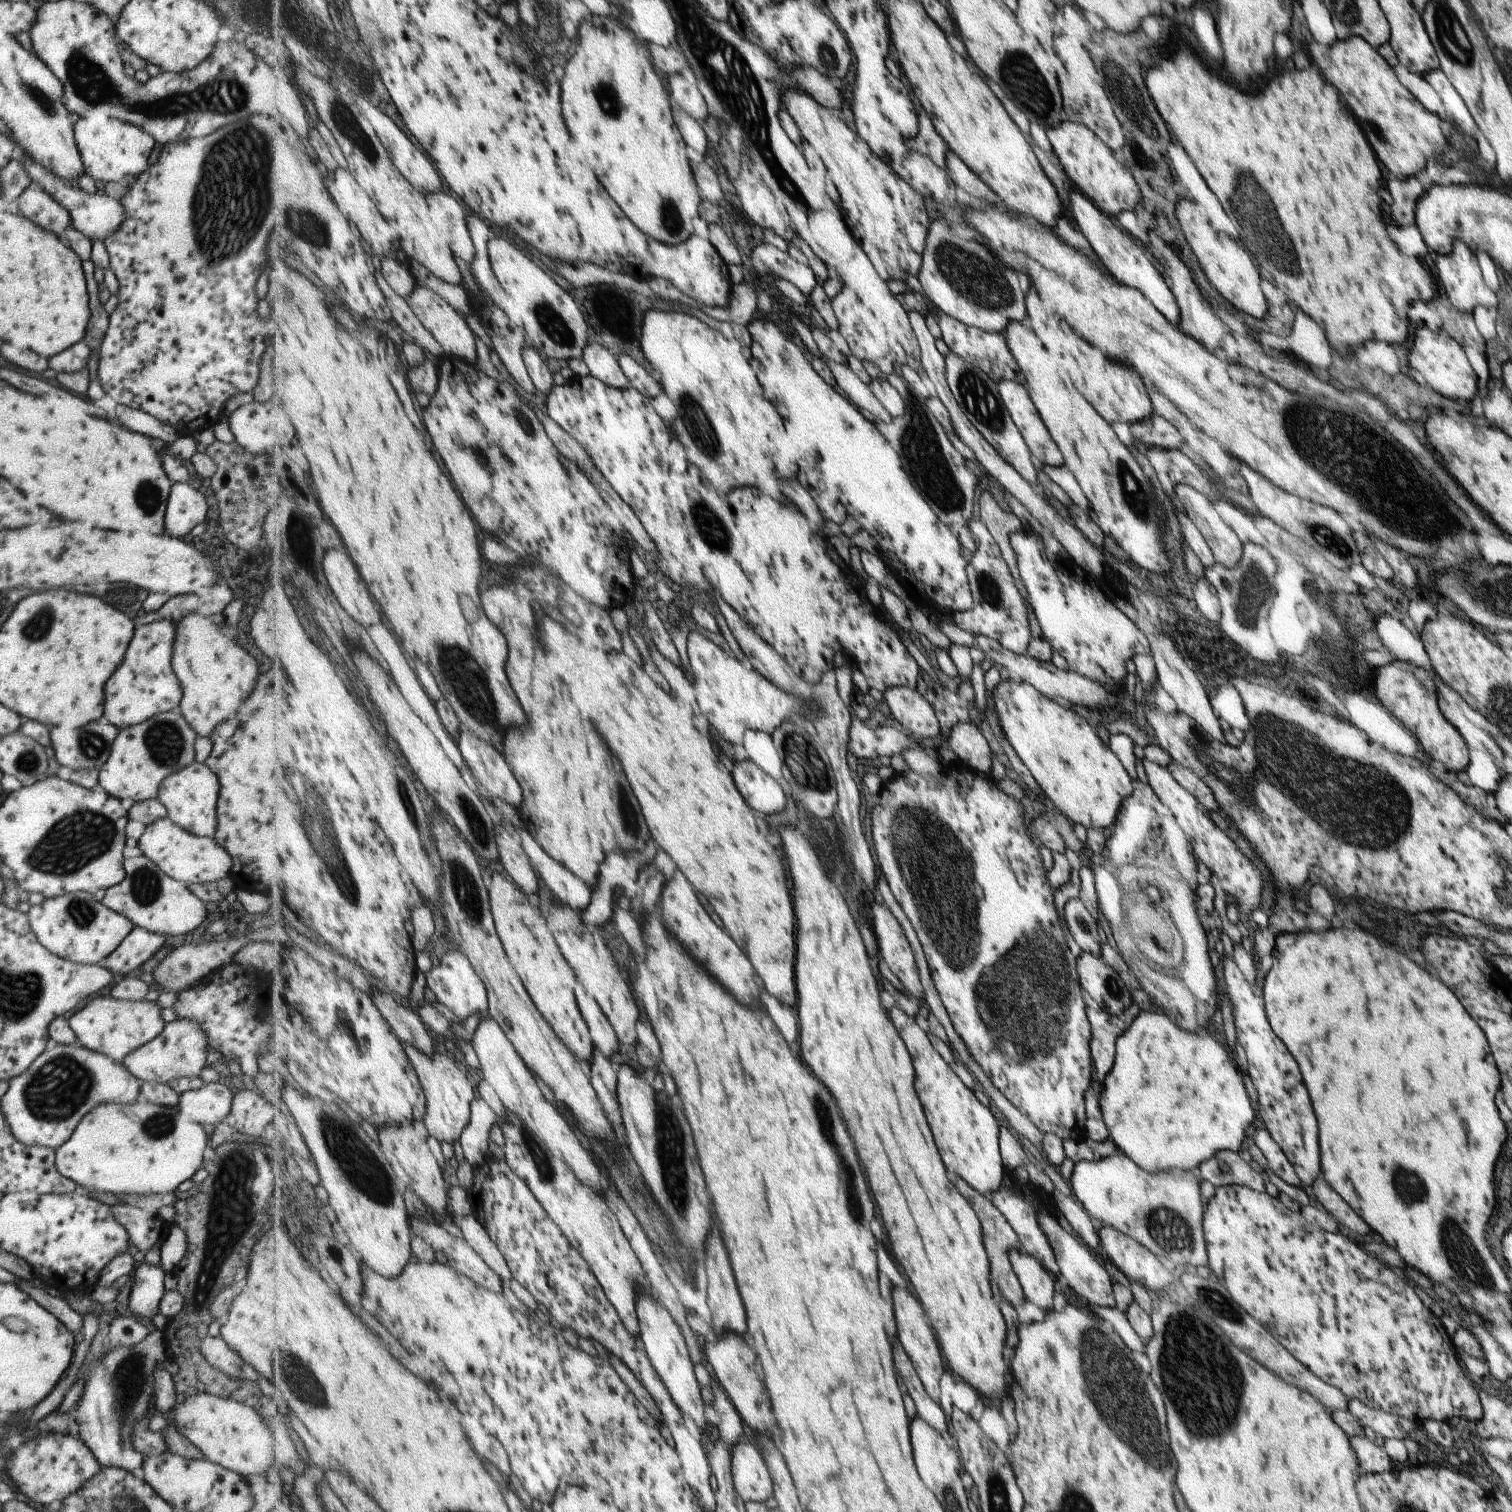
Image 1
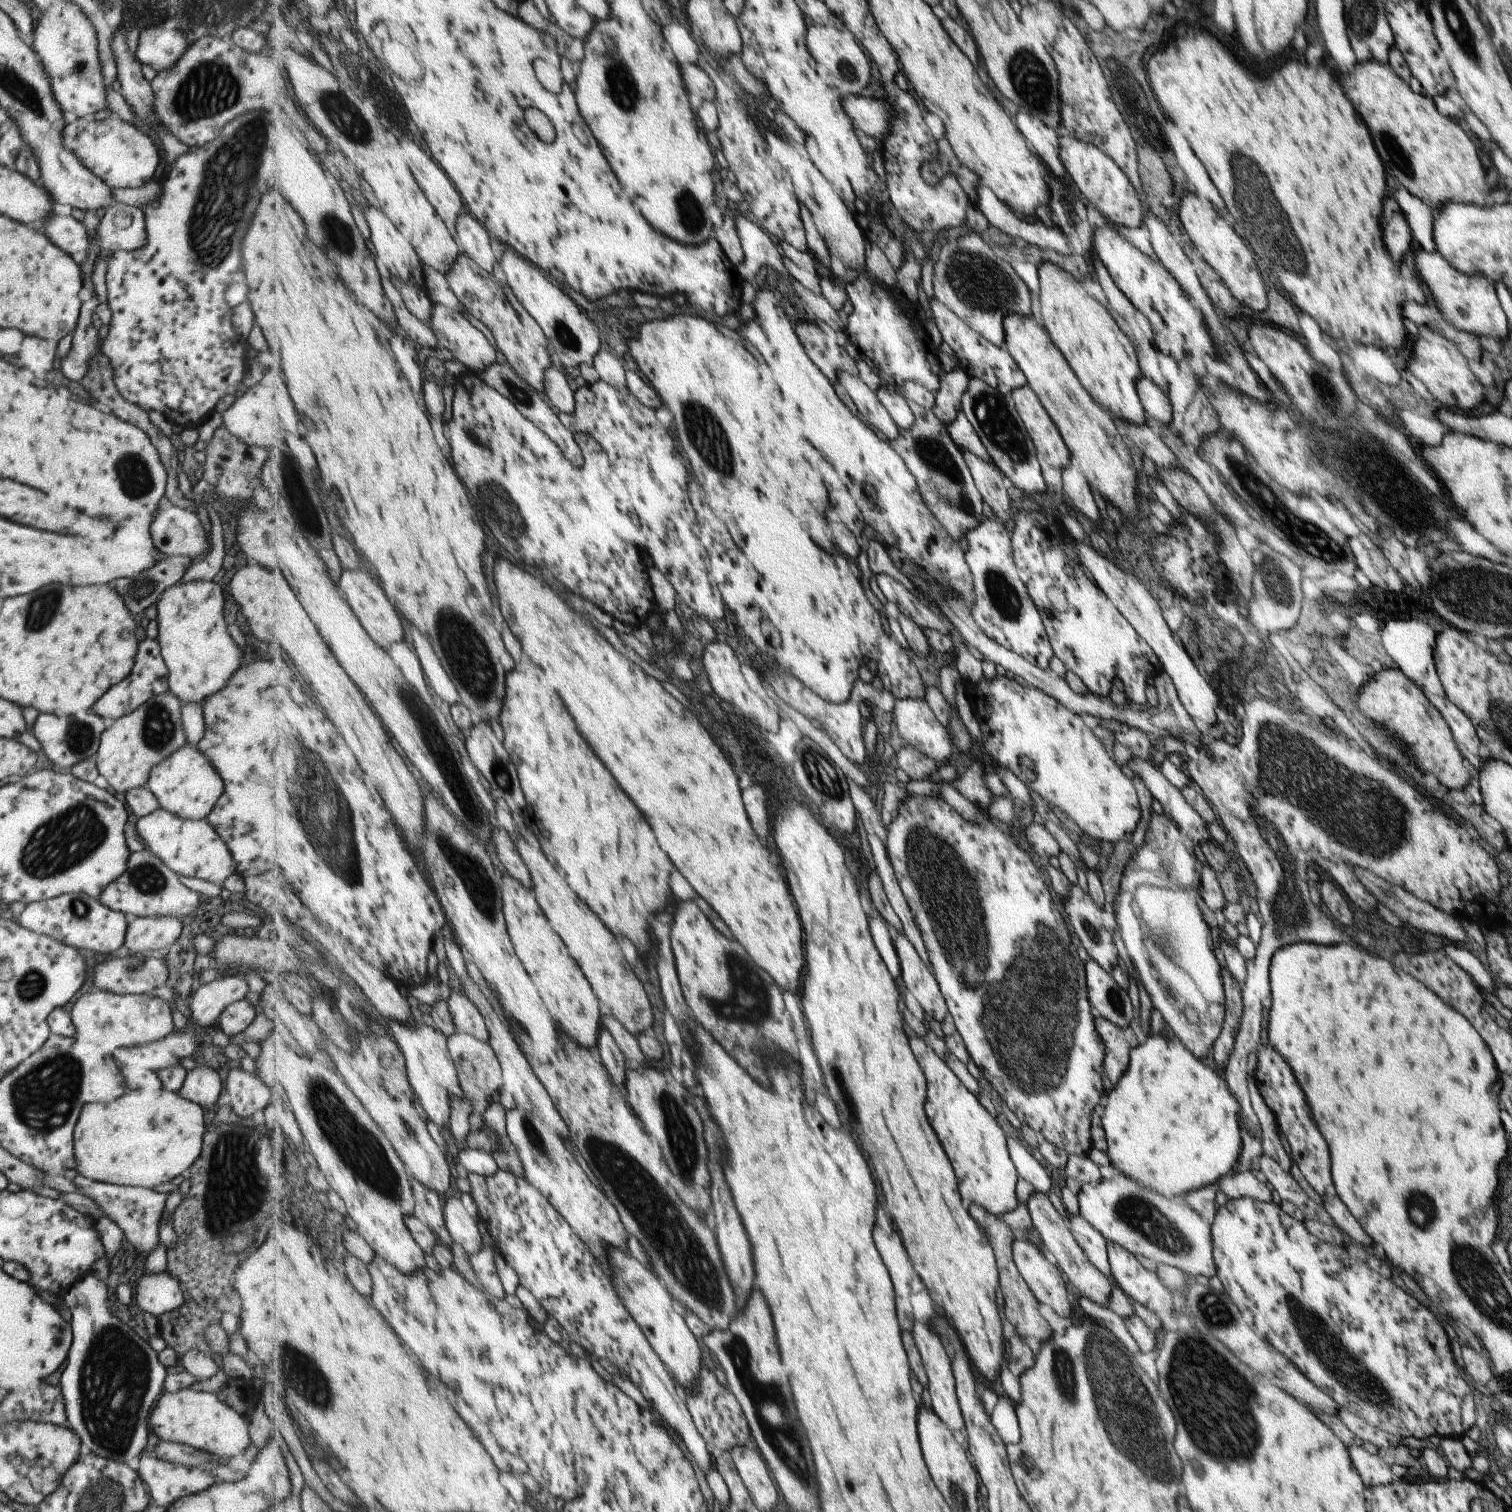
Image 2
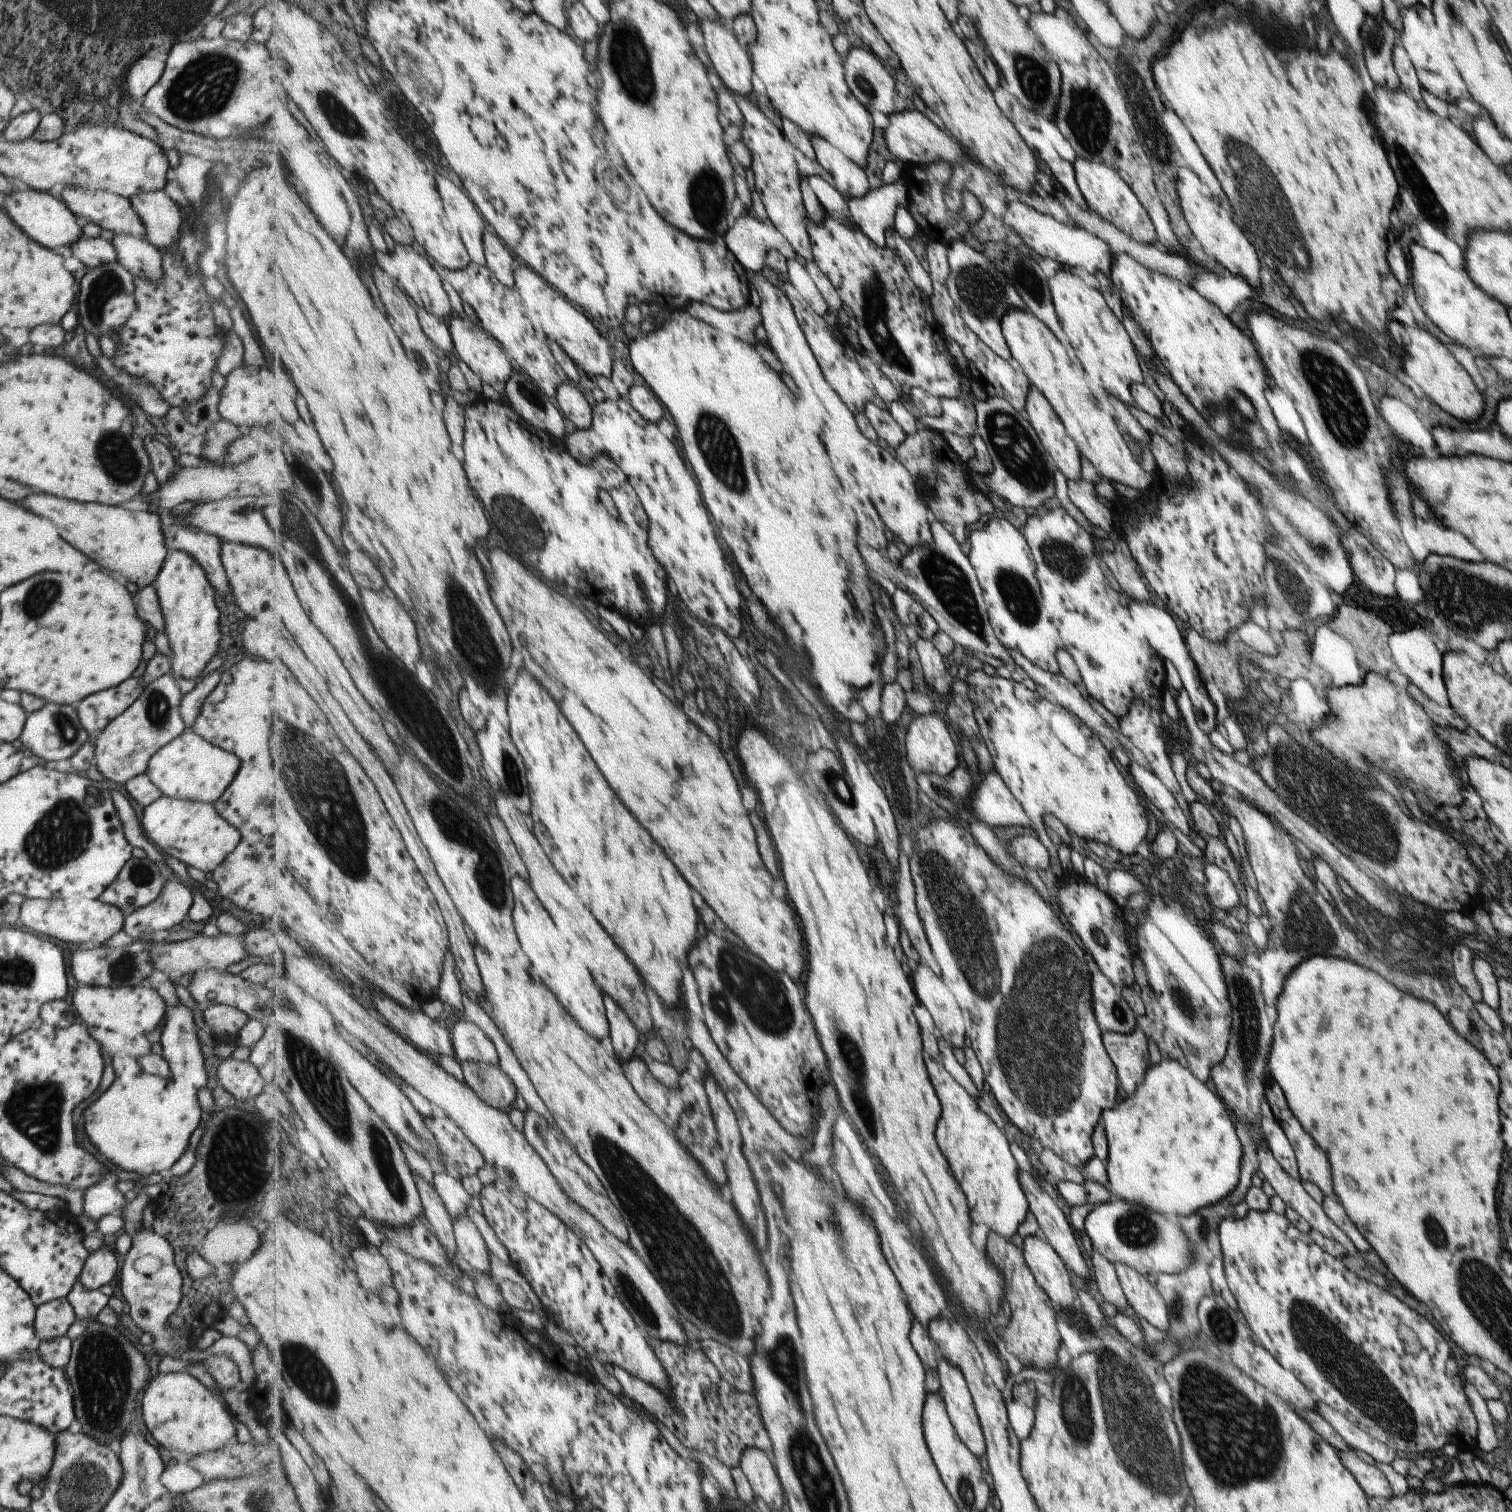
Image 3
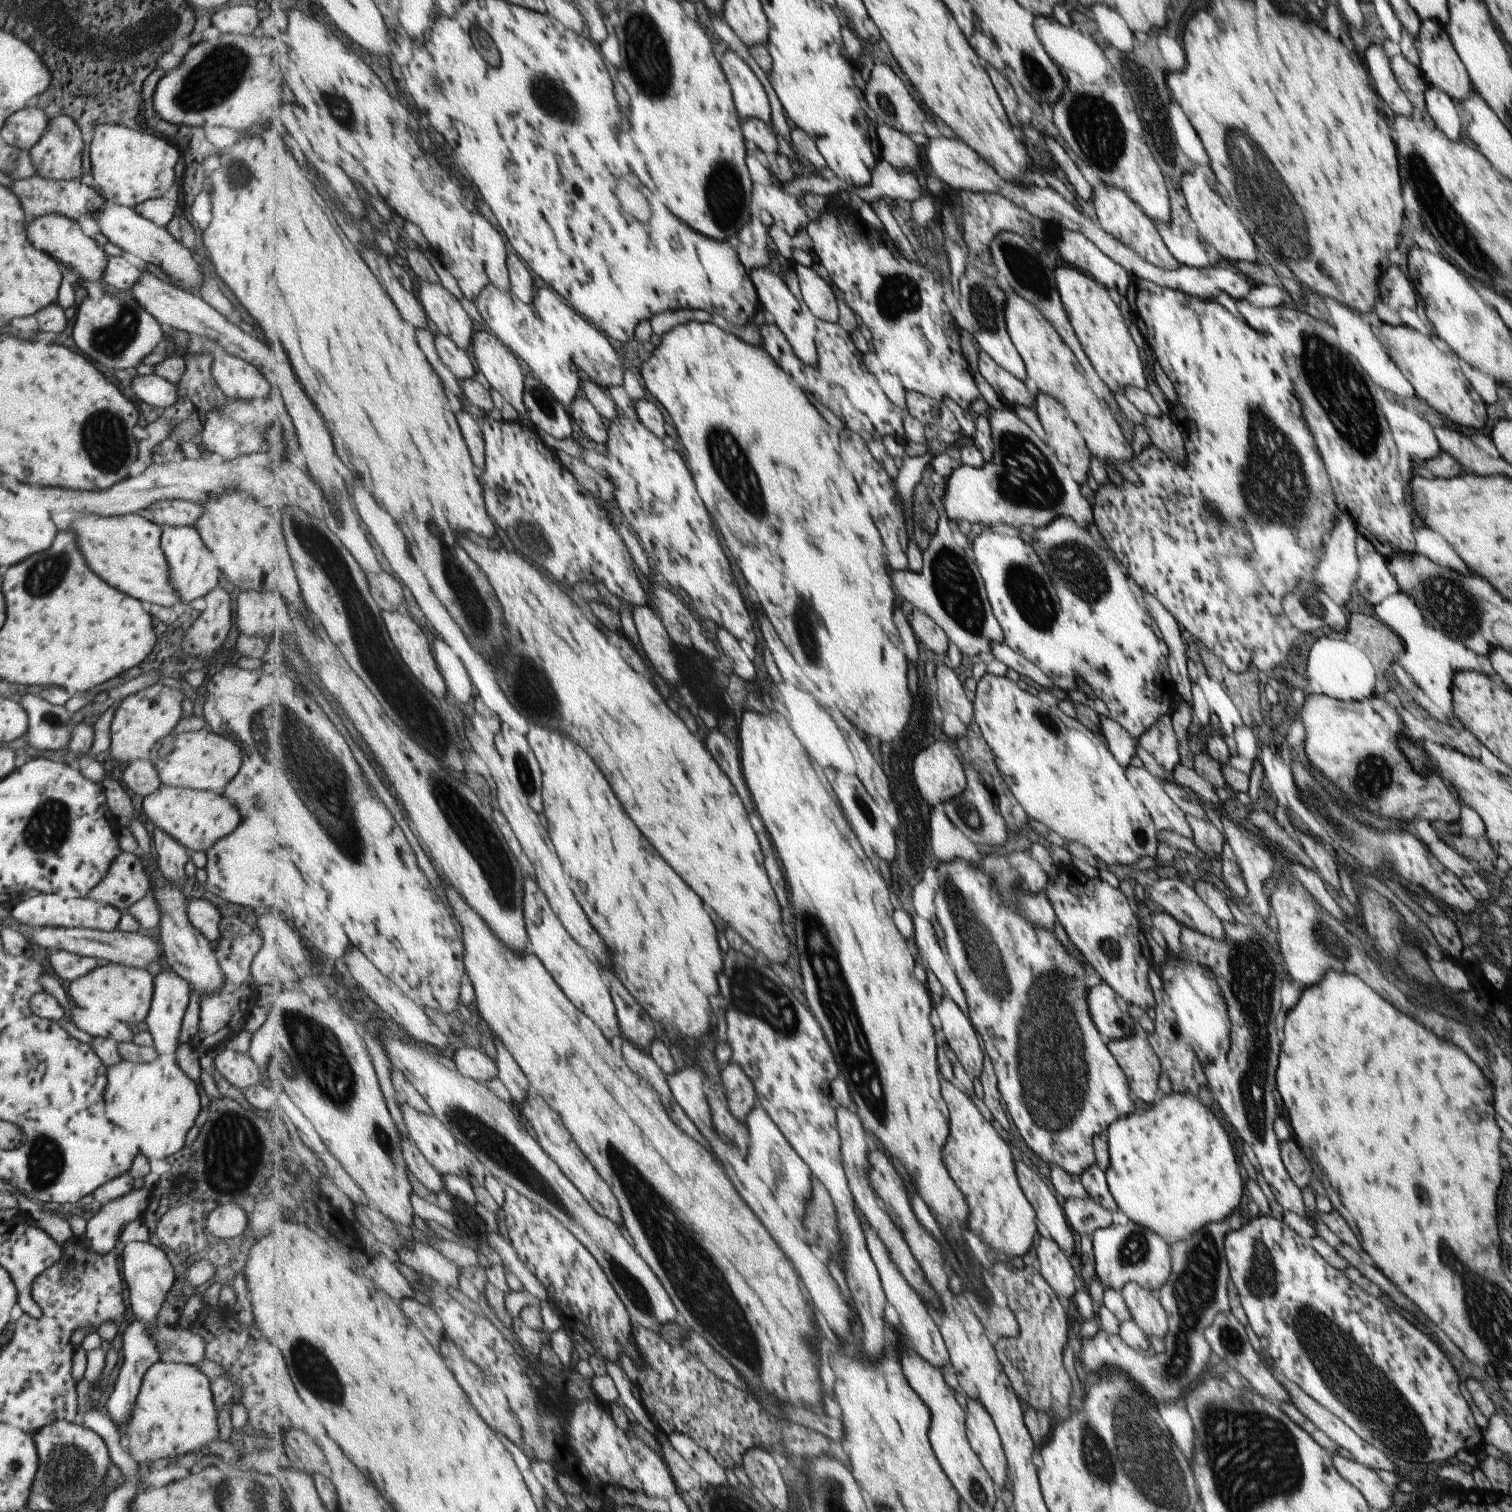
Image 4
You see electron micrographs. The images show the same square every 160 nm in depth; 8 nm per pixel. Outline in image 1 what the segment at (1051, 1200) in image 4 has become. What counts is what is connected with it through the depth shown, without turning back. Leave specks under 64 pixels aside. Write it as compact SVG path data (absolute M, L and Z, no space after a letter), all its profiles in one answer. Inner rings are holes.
M1041 1208L1038 1212L1037 1222L1043 1231L1053 1256L1055 1257L1058 1272L1067 1281L1067 1286L1079 1296L1085 1298L1087 1302L1096 1304L1100 1307L1113 1307L1114 1296L1112 1293L1112 1281L1109 1278L1110 1272L1103 1269L1103 1266L1097 1262L1095 1256L1087 1250L1072 1234L1061 1228L1057 1218L1049 1208Z

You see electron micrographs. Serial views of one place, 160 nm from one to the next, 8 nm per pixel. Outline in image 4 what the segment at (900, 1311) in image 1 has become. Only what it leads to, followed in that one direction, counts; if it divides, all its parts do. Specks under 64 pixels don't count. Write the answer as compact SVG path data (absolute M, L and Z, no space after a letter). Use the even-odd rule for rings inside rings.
M967 1397L967 1418L965 1432L971 1450L995 1482L1003 1489L1008 1481L1008 1466L1001 1446L1001 1441L993 1421L976 1399Z

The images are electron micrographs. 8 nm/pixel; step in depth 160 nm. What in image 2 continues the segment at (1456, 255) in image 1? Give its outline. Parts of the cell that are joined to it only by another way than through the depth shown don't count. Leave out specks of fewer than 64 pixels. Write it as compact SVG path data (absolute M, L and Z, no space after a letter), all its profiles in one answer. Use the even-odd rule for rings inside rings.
M1415 250L1414 269L1418 279L1425 282L1429 294L1433 296L1435 306L1441 313L1443 320L1458 331L1479 337L1491 337L1503 342L1507 338L1507 320L1499 306L1499 300L1493 292L1493 286L1484 276L1470 277L1466 273L1456 270L1436 250L1432 253Z

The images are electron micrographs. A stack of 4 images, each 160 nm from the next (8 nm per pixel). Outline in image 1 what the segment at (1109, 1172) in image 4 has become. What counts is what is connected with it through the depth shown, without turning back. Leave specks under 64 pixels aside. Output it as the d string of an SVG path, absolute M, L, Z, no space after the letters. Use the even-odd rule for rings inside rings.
M1143 1012L1119 1037L1119 1064L1103 1079L1098 1105L1108 1138L1119 1153L1130 1157L1145 1173L1190 1171L1219 1151L1237 1153L1245 1128L1256 1118L1243 1082L1227 1052L1211 1036L1195 1036L1179 1030L1163 1012Z

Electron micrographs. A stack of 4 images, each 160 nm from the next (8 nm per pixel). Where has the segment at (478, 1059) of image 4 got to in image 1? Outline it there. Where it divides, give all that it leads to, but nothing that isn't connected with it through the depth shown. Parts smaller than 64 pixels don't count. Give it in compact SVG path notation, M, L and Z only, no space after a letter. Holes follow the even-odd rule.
M458 947L455 951L449 950L441 958L437 967L431 967L425 974L426 986L435 995L447 1010L455 1014L457 1020L466 1021L469 1017L482 1013L488 1015L489 1002L487 1002L487 990L483 980L479 978L477 971L467 958L467 955Z

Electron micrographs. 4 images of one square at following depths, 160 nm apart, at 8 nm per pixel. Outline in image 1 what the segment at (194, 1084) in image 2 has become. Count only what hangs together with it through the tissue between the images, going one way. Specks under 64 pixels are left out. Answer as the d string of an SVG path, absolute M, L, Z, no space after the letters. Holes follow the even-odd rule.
M218 1081L203 1083L199 1088L182 1092L178 1095L181 1112L199 1124L217 1124L222 1120L229 1120L232 1092Z

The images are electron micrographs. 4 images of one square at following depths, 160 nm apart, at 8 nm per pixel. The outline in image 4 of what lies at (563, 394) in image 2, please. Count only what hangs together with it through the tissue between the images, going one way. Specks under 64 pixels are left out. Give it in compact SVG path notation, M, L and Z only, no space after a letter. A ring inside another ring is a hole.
M576 398L569 406L572 417L582 431L596 443L607 446L610 432L595 405L588 398Z

